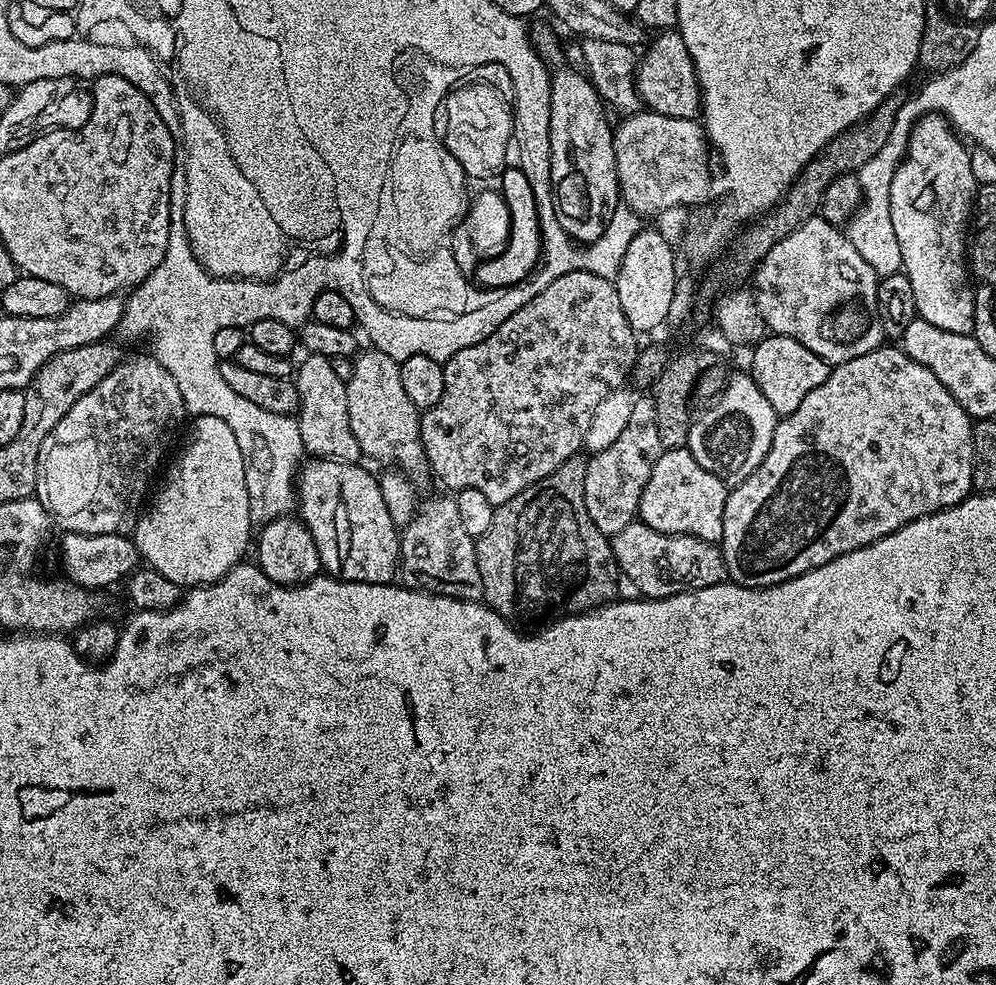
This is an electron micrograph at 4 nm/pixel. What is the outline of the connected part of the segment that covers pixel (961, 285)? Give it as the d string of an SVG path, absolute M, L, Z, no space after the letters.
M921 116L912 125L912 132L908 135L908 153L896 167L894 182L890 185L890 222L894 226L894 235L898 237L898 246L902 249L902 271L910 278L910 286L914 286L917 317L938 326L938 330L950 330L950 334L967 336L973 335L976 330L976 297L970 283L970 268L966 263L970 217L978 191L976 179L970 171L971 157L969 145L948 123L947 116Z

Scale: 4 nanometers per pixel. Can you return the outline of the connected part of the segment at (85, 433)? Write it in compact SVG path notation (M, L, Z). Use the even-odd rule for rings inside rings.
M151 355L136 356L133 360L121 359L116 368L110 370L110 374L106 374L106 378L102 378L102 382L98 382L98 386L94 386L94 390L84 392L82 398L78 398L78 402L74 402L74 406L70 406L66 418L62 418L62 422L58 422L58 426L54 426L54 430L46 438L46 442L40 445L40 461L38 462L38 478L36 479L34 499L59 523L61 520L65 524L63 527L69 532L81 532L95 536L114 534L115 532L131 533L142 515L142 509L145 507L146 497L149 495L148 483L151 482L152 475L155 474L156 467L160 464L160 459L167 454L168 447L172 444L172 431L183 420L186 420L186 413L182 394L178 390L178 382L174 382L174 378L170 378L170 370L166 370L166 366L162 366Z

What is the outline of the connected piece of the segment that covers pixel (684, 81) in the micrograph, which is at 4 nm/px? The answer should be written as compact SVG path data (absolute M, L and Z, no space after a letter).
M664 30L653 36L656 37L653 38L652 45L650 40L636 65L635 84L643 107L670 118L697 119L702 112L700 83L696 77L696 67L690 58L690 50L686 50L686 42L682 42L682 34L678 30Z

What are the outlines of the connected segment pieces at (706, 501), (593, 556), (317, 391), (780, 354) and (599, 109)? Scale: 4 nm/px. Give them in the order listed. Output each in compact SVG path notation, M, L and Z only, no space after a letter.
M687 447L661 451L654 470L642 490L639 519L646 526L666 534L686 534L713 542L722 534L722 514L726 510L726 498L730 488L721 477L710 474L690 454Z
M580 454L572 456L562 462L554 474L542 478L542 482L526 486L526 490L514 494L510 502L495 505L494 518L490 518L486 534L475 537L478 571L482 573L483 603L493 608L498 616L503 616L505 621L578 616L591 613L593 608L605 607L617 599L616 584L621 572L616 567L609 537L594 526L586 510L584 483L588 460L582 457Z
M308 354L303 358L305 360L295 369L294 383L300 395L298 419L305 453L326 460L359 461L362 453L358 438L354 438L354 430L350 430L346 381L334 374L334 366L329 357Z
M768 334L753 348L756 349L752 352L752 381L758 390L762 390L762 394L766 394L766 402L770 402L777 417L794 414L794 410L798 410L798 405L802 403L802 398L806 398L814 386L822 386L822 382L826 382L830 371L828 363L818 358L814 350L806 350L802 342L794 342L794 338Z
M565 66L566 68L555 69L552 77L552 90L550 94L550 178L552 179L552 194L556 197L556 213L560 215L562 222L562 230L566 230L566 234L570 239L575 240L581 246L593 244L596 240L601 240L604 236L606 226L610 222L610 218L614 218L614 210L621 207L622 197L620 195L620 179L616 173L616 155L614 154L614 138L612 137L614 131L613 121L608 121L608 116L604 113L606 111L606 104L601 99L599 93L596 92L595 86L591 83L588 76L583 71L575 72L577 70L572 66Z

